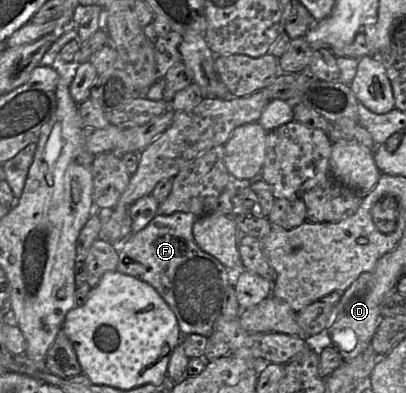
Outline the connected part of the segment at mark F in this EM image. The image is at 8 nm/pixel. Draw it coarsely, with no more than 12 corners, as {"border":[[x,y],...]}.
{"border":[[158,213],[117,270],[153,286],[182,335],[208,337],[231,273],[193,236]]}

